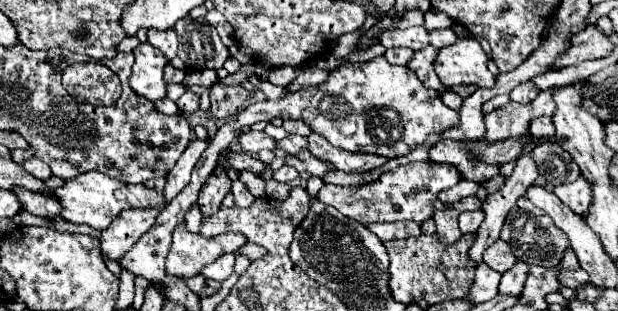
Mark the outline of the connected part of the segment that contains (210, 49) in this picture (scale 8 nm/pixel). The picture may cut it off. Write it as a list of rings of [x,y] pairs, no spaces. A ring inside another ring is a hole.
[[[181,18],[181,22],[177,22],[173,28],[179,34],[179,58],[187,68],[223,68],[225,60],[229,58],[229,50],[211,24],[205,20]]]

